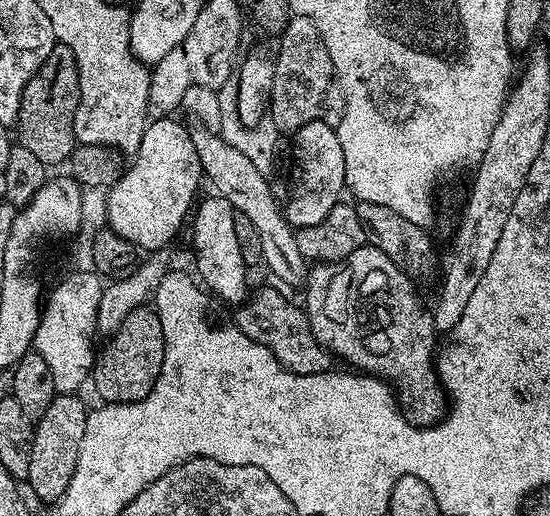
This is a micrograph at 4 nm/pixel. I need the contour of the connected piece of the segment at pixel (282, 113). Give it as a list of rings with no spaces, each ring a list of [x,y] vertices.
[[[293,16],[288,26],[279,34],[280,50],[274,53],[274,87],[270,102],[270,118],[276,129],[295,135],[306,123],[321,121],[339,126],[344,114],[344,93],[326,51],[324,37],[308,17]]]

